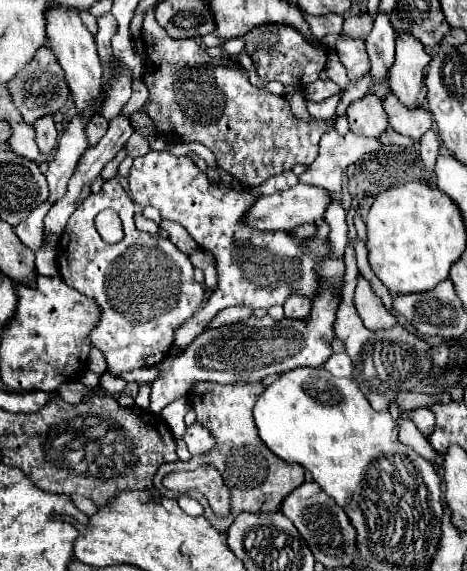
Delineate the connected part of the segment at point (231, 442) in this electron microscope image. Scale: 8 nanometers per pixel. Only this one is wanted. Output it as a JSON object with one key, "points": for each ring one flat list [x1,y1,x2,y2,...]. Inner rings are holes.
{"points":[[199,382,191,392,189,400,191,406,197,412,197,422,211,430,211,436,215,438,215,450,211,454,195,454,191,460,183,462,171,462,163,464,155,474,155,486,159,486,161,492,173,492,163,486,163,478,169,472,175,470,195,470,201,464,213,464,225,484,231,490,231,514,239,516,241,512,279,512,279,506,283,504,283,498,291,494,299,484,305,482,305,470,299,464,287,464,279,456,271,454,263,442,259,442,259,434,253,424,253,404,261,396,263,386,261,384,233,384,233,386,219,386,211,382]]}

